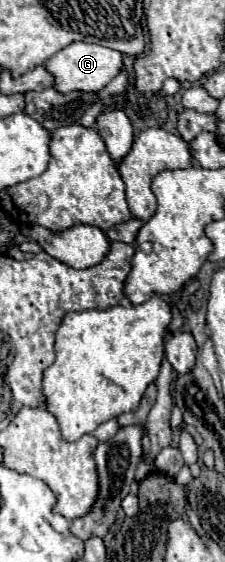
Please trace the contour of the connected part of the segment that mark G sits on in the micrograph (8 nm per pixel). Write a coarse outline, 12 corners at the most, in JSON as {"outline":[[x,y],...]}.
{"outline":[[72,42],[46,62],[62,94],[98,92],[122,52]]}

